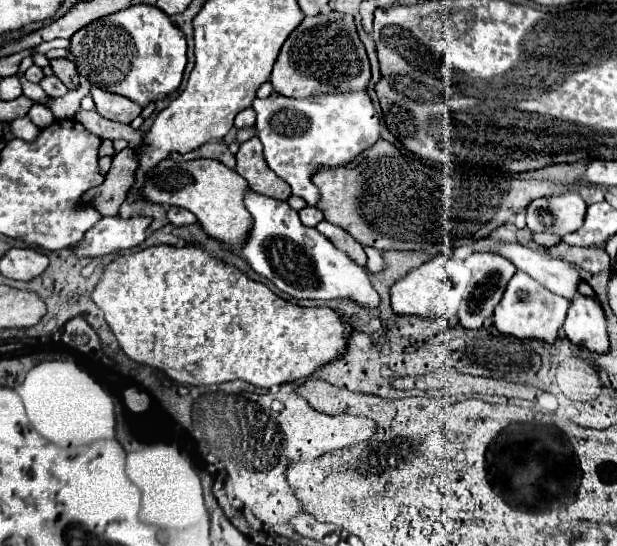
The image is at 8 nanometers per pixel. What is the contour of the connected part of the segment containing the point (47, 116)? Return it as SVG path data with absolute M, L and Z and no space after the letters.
M34 104L34 106L30 108L30 112L28 112L28 118L30 118L36 126L40 126L40 128L50 126L50 124L54 122L54 114L52 114L46 106L42 106L42 104Z

